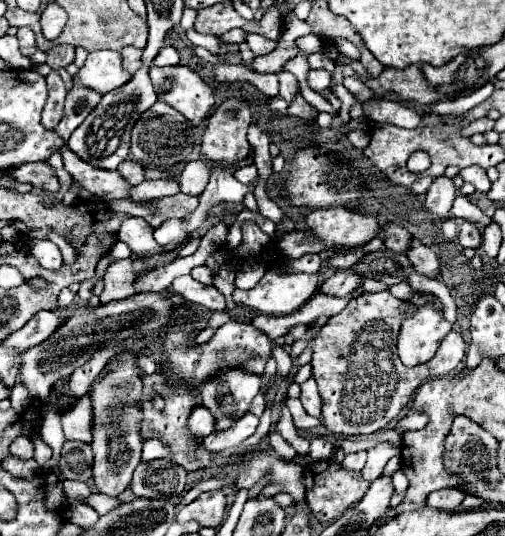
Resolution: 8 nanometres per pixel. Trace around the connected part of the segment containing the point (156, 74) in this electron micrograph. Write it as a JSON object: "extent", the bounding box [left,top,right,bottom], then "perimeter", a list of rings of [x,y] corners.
{"extent":[150,67,216,125],"perimeter":[[[152,67],[150,79],[158,101],[180,111],[192,125],[202,125],[216,103],[212,87],[190,67]]]}

